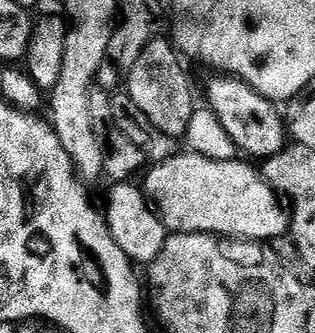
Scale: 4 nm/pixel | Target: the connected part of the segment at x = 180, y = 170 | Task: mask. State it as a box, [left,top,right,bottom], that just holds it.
[144,153,290,241]

